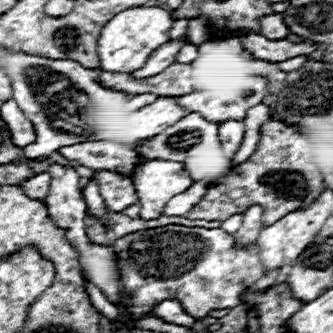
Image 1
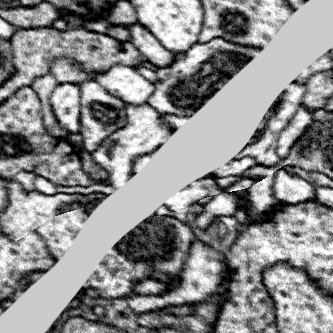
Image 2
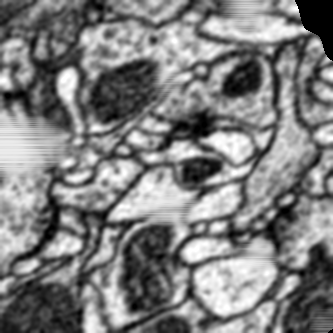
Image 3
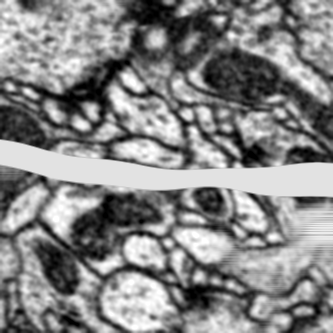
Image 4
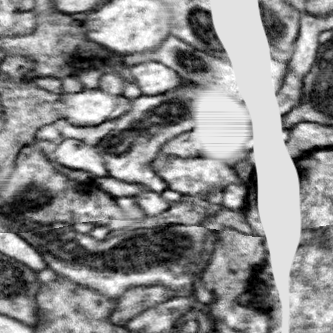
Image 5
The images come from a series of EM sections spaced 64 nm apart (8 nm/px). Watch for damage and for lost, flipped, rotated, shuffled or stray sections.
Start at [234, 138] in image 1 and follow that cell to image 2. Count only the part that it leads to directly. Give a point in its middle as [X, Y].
[66, 101]

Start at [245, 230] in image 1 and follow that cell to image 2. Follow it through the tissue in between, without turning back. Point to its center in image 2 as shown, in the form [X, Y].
[27, 179]

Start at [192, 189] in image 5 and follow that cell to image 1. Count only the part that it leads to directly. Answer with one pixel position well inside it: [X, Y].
[117, 191]

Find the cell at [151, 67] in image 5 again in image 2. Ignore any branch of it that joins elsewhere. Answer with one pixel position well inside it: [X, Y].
[144, 38]

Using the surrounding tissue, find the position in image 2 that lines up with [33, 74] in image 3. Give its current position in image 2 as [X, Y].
[180, 317]

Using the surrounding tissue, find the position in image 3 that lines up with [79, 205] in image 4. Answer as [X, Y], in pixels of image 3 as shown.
[120, 278]

